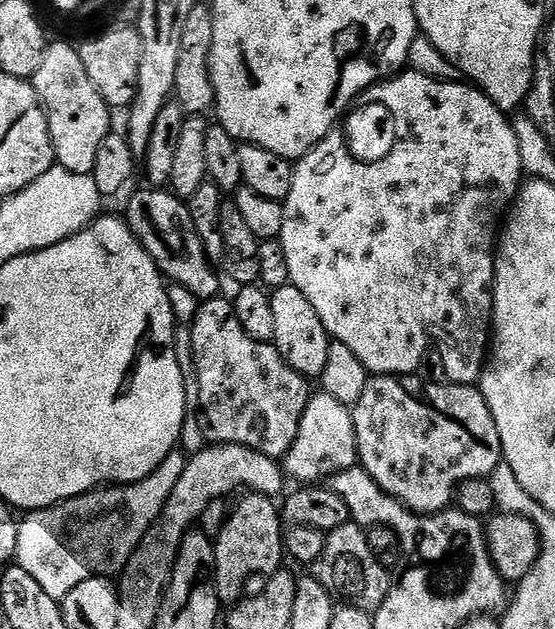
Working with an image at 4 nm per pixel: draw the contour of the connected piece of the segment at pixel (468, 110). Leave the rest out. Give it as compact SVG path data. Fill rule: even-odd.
M402 71L388 81L373 85L365 90L363 101L366 101L366 105L358 104L348 114L349 130L345 137L341 131L330 133L306 157L300 158L294 164L291 195L287 195L283 203L283 231L279 238L283 253L287 255L290 282L296 289L303 291L303 295L307 295L307 303L315 307L315 315L319 315L330 338L343 343L343 347L351 347L359 363L363 363L363 367L370 374L416 374L421 360L425 357L425 345L434 341L441 345L445 373L449 376L446 378L454 385L476 386L486 368L487 354L491 349L495 246L499 240L503 218L516 201L523 184L519 140L513 130L514 122L487 94L472 84L436 81L433 77L412 71Z

